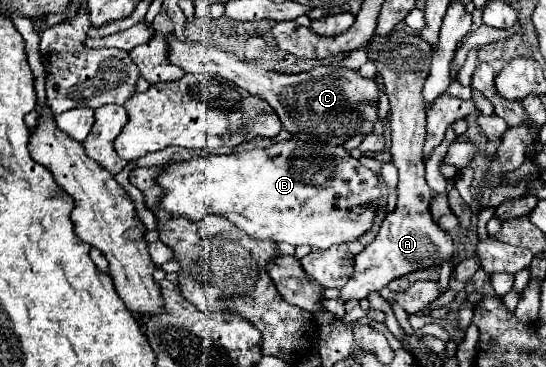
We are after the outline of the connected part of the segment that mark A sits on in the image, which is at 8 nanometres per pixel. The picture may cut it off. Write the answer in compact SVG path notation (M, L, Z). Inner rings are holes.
M397 26L387 36L375 36L381 40L377 52L379 72L385 84L385 92L391 104L391 160L399 172L397 186L397 206L383 220L379 236L355 256L355 272L349 282L341 288L341 298L361 300L373 290L381 290L391 280L401 278L415 270L425 270L425 266L441 266L453 256L453 238L443 232L431 216L433 190L425 182L425 162L423 162L423 142L425 142L425 110L423 110L423 82L427 80L431 68L431 48L421 44L423 40L409 28ZM405 42L407 46L391 46Z

